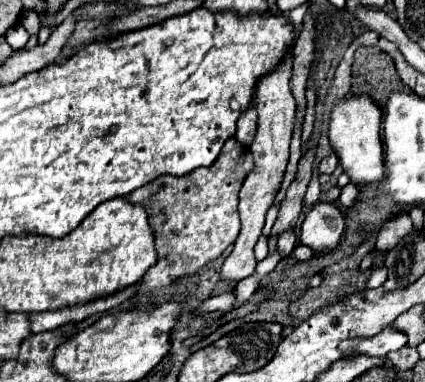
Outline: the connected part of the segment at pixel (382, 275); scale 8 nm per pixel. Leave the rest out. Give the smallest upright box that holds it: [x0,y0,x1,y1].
[366,266,388,288]

